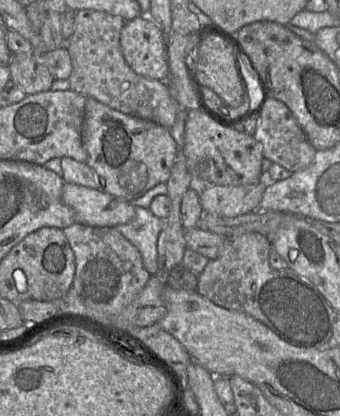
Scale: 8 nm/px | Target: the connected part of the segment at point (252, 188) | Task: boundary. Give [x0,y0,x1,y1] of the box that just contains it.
[199,181,265,218]

